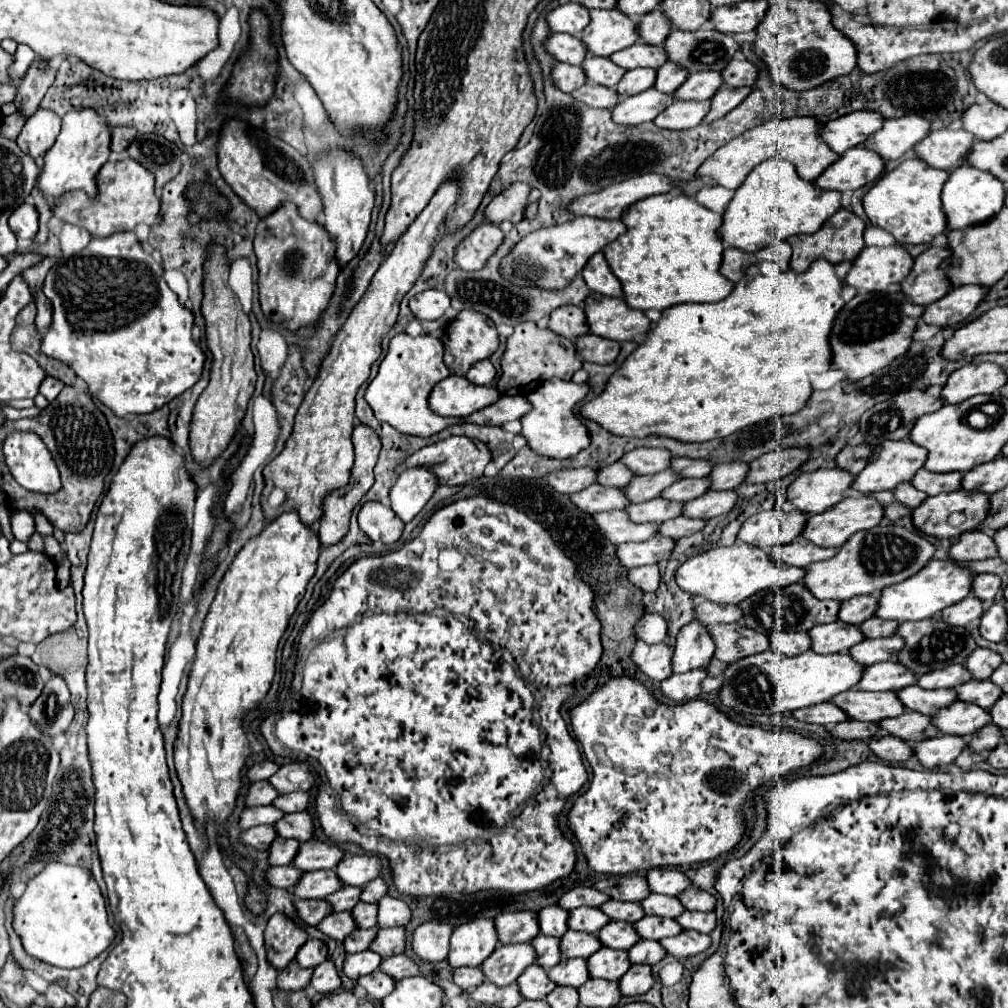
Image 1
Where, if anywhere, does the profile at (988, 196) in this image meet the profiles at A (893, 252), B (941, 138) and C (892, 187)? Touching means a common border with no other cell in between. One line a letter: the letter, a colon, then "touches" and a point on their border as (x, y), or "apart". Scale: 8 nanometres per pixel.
A: apart
B: touches (958, 167)
C: touches (942, 203)

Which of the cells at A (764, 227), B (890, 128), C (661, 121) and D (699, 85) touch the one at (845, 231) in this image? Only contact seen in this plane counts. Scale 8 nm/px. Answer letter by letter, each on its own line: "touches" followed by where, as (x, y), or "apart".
A: touches (818, 229)
B: apart
C: apart
D: apart

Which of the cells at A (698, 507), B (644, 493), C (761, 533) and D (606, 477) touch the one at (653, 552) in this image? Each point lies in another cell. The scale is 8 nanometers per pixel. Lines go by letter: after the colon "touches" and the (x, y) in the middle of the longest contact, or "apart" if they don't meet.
A: apart
B: apart
C: apart
D: apart

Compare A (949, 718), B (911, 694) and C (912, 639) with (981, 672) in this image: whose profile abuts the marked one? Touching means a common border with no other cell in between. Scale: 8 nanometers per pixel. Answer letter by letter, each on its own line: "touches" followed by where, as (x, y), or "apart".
A: apart
B: apart
C: touches (970, 654)

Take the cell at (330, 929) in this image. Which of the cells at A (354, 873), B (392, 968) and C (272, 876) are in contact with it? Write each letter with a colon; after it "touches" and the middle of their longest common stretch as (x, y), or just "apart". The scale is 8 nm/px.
A: apart
B: apart
C: apart

